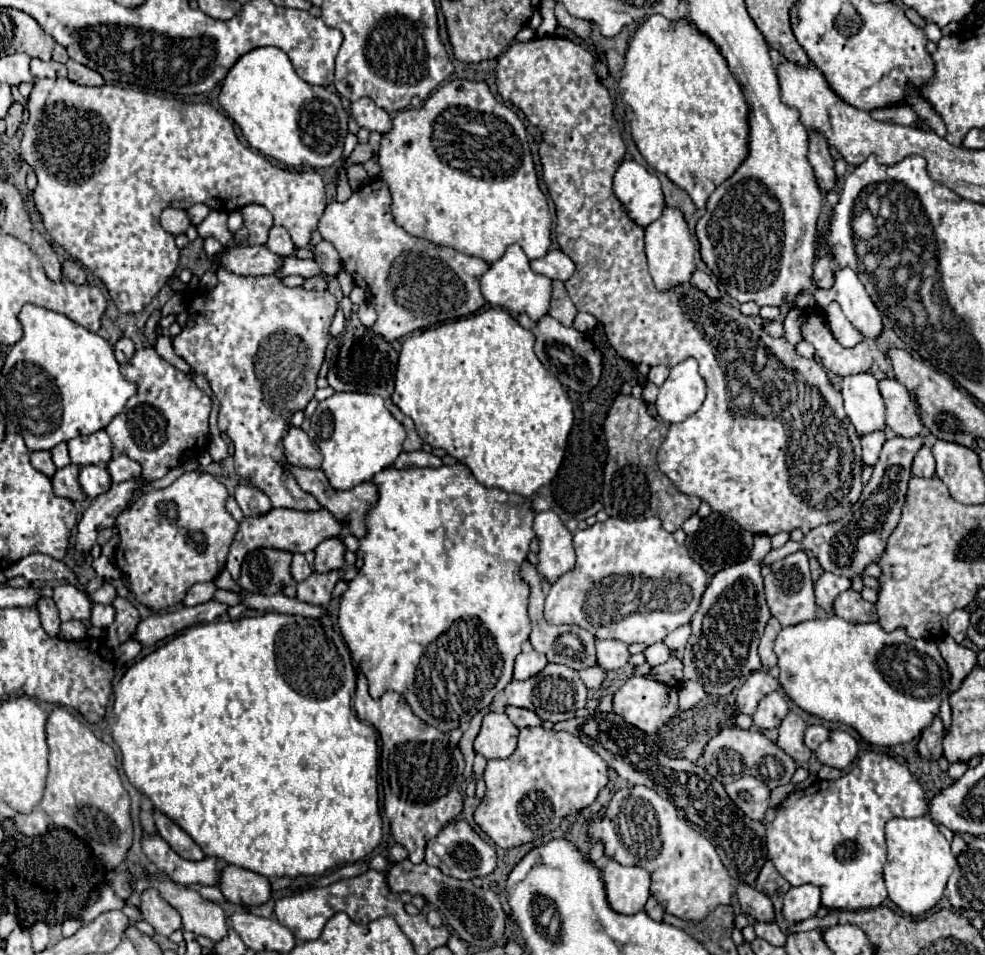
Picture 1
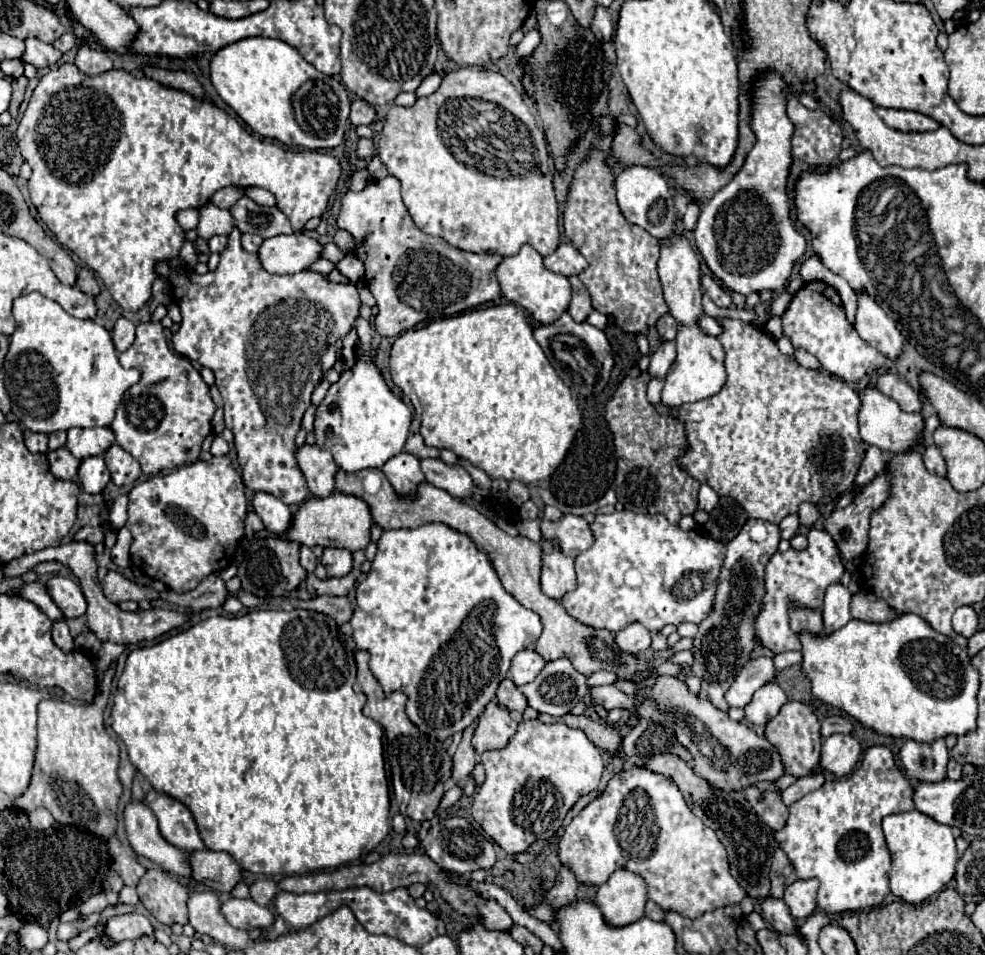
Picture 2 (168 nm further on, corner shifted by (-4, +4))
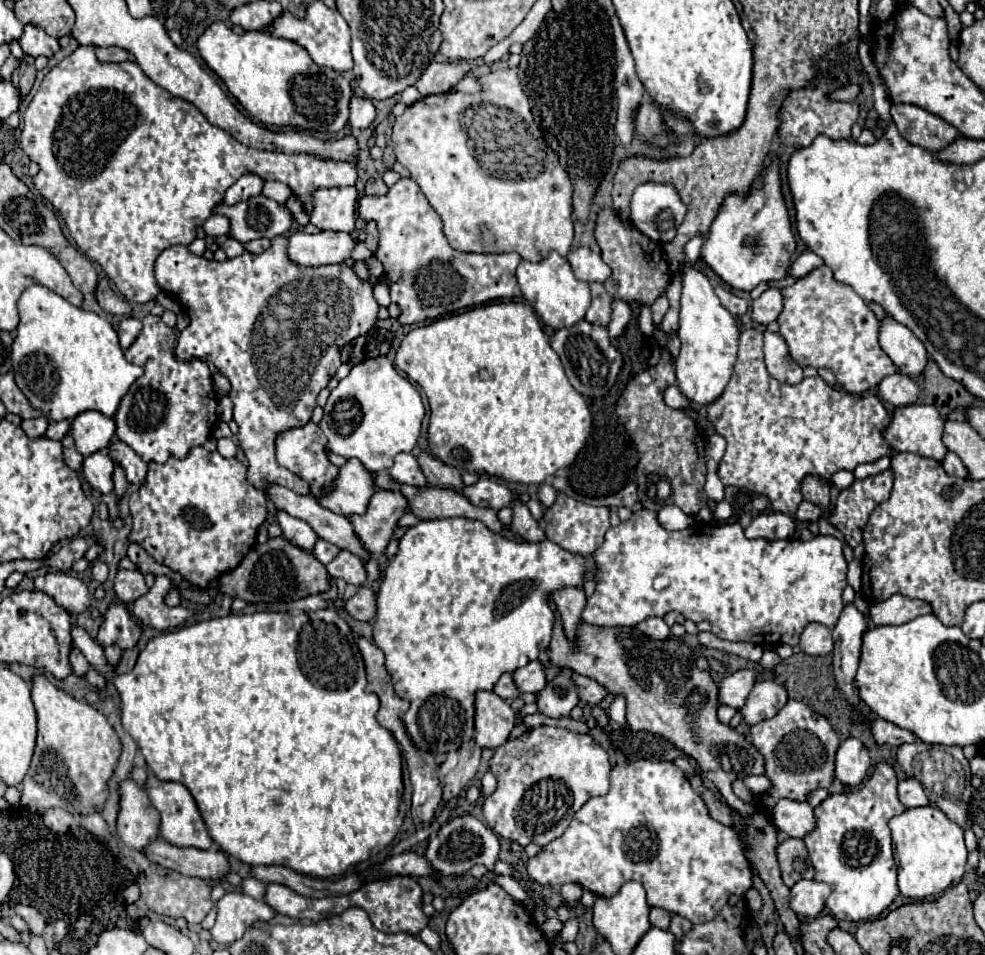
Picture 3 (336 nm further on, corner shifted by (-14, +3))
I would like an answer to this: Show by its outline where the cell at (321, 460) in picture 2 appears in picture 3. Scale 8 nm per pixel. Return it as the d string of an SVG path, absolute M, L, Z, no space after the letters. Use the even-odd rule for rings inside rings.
M348 459L340 467L336 479L324 485L324 495L318 503L338 515L350 517L366 511L374 491L370 471L366 471L358 459Z

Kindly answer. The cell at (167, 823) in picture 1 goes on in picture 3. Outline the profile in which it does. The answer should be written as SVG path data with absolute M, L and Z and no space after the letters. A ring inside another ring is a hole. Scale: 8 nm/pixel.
M148 775L146 793L148 793L152 805L160 811L160 817L162 817L160 835L164 841L178 845L178 847L196 847L196 849L210 849L212 847L212 837L206 829L206 823L202 821L202 815L196 807L196 801L182 783L174 783L174 781L166 783L166 781L156 779L154 775Z

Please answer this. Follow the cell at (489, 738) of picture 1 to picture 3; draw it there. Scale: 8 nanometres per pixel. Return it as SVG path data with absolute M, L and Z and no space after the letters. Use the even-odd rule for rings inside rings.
M492 691L476 693L476 733L474 741L480 747L496 749L504 745L516 727L516 713L508 701Z

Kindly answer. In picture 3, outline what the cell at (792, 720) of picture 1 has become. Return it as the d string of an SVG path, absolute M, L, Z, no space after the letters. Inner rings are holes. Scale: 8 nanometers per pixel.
M788 701L786 707L772 719L760 721L750 729L752 745L766 759L766 777L774 783L768 793L760 797L762 809L770 811L772 805L782 799L806 801L806 795L816 787L830 787L834 779L834 755L840 739L828 719L800 701Z

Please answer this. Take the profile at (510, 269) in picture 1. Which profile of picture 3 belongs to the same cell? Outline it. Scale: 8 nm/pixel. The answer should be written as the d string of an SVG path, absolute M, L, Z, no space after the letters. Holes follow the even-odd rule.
M552 251L542 261L520 261L516 269L516 279L522 291L522 297L534 307L534 311L542 317L542 321L552 329L572 327L580 319L584 319L590 307L590 287L586 281L578 281L572 273L570 263Z

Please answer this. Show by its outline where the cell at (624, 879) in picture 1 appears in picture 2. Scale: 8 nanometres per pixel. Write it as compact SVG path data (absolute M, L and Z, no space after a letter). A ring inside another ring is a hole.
M620 868L598 888L594 904L610 926L632 924L644 916L646 884L638 874Z

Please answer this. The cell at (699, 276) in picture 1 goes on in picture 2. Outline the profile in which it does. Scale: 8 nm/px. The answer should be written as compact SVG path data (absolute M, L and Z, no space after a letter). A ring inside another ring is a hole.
M702 276L702 286L704 286L706 294L714 300L714 304L718 304L718 306L730 306L732 304L728 292L722 288L722 284L718 280L714 280L710 276Z

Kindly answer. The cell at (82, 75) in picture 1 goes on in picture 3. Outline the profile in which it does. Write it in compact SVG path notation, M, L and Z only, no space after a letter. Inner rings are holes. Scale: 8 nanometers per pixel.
M104 47L96 49L96 57L100 63L124 63L128 59L128 51L120 47Z

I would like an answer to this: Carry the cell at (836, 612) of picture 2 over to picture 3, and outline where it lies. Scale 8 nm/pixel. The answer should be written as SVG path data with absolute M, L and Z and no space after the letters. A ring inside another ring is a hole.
M854 603L844 605L840 619L836 627L832 629L832 639L834 639L832 669L834 669L836 683L842 695L852 705L860 703L852 681L854 681L858 659L860 659L860 645L862 645L860 637L866 629L868 629L868 619L856 609Z

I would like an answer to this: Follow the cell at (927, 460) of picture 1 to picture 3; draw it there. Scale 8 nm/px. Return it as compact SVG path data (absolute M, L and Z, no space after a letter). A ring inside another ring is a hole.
M948 453L948 455L944 457L942 467L944 467L944 471L946 471L948 475L956 475L956 477L968 477L968 471L966 471L964 463L962 463L962 461L960 461L960 457L958 457L958 455L954 455L954 453Z

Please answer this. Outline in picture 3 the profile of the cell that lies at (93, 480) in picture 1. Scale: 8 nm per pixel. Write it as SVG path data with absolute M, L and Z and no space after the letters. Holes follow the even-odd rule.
M98 451L90 457L86 457L84 465L82 465L82 473L84 473L86 481L100 493L110 493L114 489L112 469L114 469L114 463L108 457L108 453L104 453L104 451Z

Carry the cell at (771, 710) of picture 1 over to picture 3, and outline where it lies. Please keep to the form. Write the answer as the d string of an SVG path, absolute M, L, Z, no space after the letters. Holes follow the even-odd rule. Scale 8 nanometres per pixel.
M758 681L742 707L742 717L748 725L756 725L764 719L774 717L788 703L784 685L776 681Z

